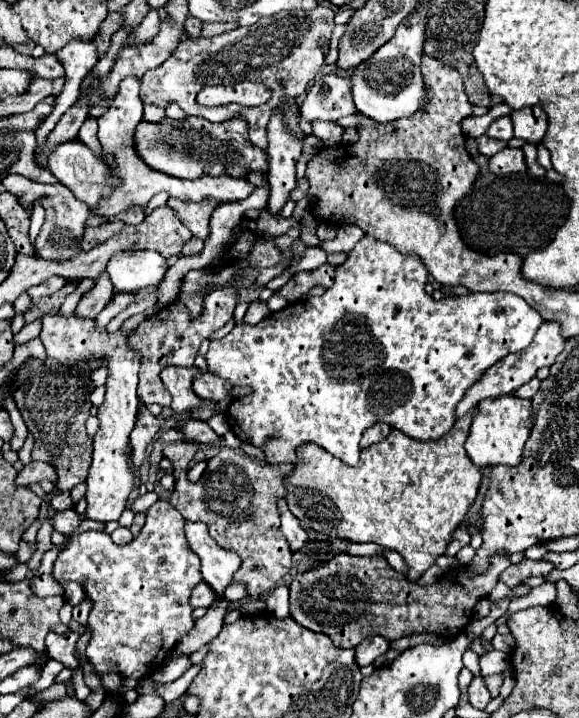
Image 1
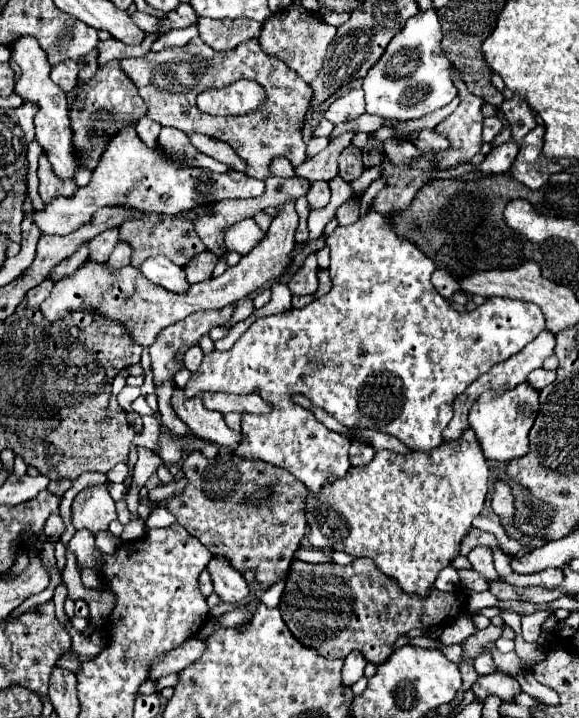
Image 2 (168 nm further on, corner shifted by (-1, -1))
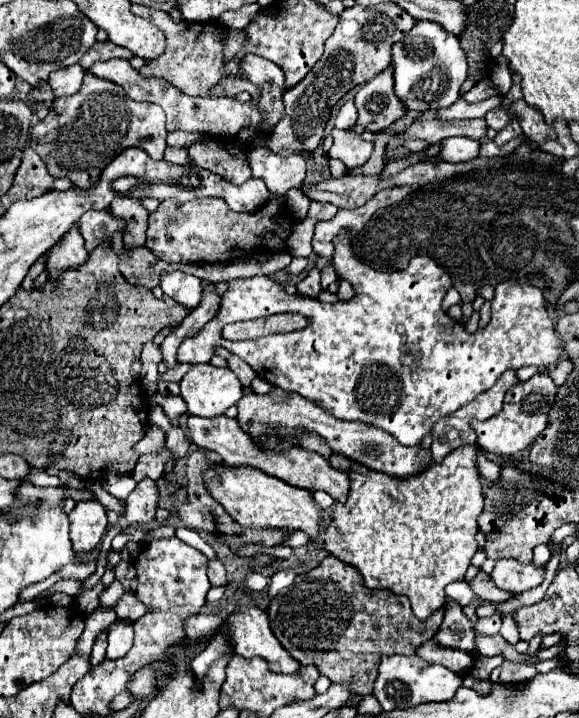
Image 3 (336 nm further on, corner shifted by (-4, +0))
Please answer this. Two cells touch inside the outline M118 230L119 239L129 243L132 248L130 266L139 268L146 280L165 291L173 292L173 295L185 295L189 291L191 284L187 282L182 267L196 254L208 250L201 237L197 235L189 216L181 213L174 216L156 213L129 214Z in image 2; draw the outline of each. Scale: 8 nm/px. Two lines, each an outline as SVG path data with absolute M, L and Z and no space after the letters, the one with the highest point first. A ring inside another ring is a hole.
M140 213L138 215L127 215L125 222L118 227L119 239L129 243L132 248L132 259L130 266L140 268L145 260L153 256L165 256L177 266L185 266L196 254L205 252L207 246L197 235L193 222L185 214Z
M165 256L148 258L144 264L141 264L139 270L146 280L150 280L150 283L156 284L165 291L173 292L173 295L185 295L191 287L183 268Z

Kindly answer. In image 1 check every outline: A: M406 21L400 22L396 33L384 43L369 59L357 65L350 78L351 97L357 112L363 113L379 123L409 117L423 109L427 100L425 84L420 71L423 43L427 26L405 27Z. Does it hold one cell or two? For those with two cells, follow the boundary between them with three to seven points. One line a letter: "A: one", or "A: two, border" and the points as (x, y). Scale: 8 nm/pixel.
A: one

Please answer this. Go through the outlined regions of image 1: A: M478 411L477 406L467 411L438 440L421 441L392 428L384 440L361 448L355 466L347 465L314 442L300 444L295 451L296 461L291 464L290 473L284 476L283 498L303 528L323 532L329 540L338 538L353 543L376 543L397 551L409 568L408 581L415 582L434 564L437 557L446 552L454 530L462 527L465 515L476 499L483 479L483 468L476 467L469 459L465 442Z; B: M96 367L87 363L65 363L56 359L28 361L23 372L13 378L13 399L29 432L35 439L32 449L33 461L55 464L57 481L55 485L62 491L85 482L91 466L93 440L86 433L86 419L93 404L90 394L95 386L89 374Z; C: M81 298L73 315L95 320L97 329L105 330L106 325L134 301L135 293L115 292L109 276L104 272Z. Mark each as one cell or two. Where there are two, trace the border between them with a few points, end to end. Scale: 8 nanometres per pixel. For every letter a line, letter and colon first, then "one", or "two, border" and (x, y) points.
A: one
B: one
C: two, border (115, 292), (97, 313), (95, 319)

